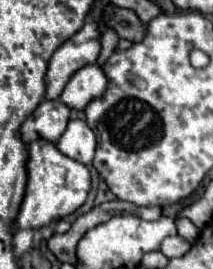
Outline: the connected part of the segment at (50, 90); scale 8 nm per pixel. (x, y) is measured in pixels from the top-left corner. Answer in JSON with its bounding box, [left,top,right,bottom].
[45,22,99,100]

